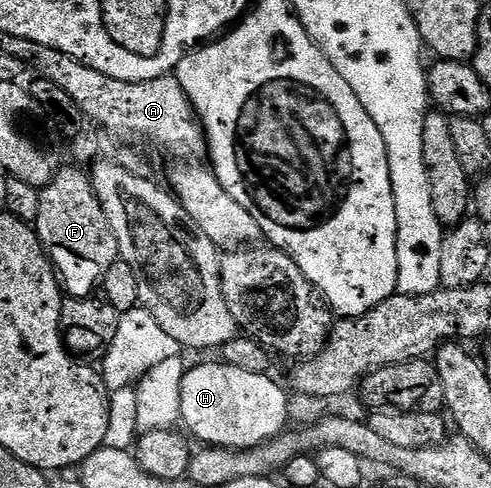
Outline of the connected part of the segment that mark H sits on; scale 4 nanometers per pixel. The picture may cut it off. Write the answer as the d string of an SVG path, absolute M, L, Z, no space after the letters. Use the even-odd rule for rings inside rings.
M223 360L216 361L217 362L205 362L202 366L190 365L183 376L183 388L181 389L181 422L183 426L186 426L184 429L188 431L194 439L197 437L198 440L201 441L201 444L205 446L222 446L228 450L250 450L252 446L270 442L276 434L280 434L282 430L286 429L288 422L285 421L289 418L289 398L281 391L279 383L272 382L272 380L269 379L270 375L268 373L256 374L255 372L243 372L243 368L228 366Z

